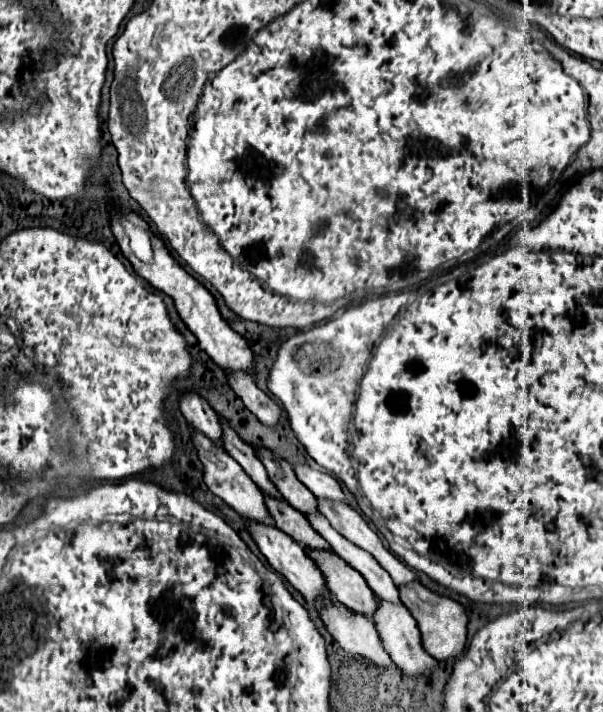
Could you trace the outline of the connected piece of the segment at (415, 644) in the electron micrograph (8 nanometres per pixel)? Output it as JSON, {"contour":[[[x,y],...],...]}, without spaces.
{"contour":[[[379,600],[379,608],[377,608],[375,616],[373,616],[373,622],[375,622],[375,628],[377,628],[379,636],[381,636],[381,640],[383,640],[385,650],[391,654],[395,664],[407,676],[423,678],[423,676],[429,676],[439,666],[439,662],[435,658],[431,658],[431,654],[427,654],[427,650],[423,648],[423,640],[419,636],[419,628],[415,624],[415,618],[411,616],[411,612],[405,606]]]}

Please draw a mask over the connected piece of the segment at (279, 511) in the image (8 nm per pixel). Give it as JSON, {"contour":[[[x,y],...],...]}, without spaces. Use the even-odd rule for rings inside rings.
{"contour":[[[267,498],[267,510],[275,520],[275,526],[285,532],[287,536],[291,536],[295,542],[299,542],[303,548],[311,550],[331,550],[331,546],[323,540],[323,536],[319,536],[319,532],[315,532],[309,524],[309,520],[297,512],[295,508],[291,508],[287,502],[283,500],[275,500],[275,498]]]}

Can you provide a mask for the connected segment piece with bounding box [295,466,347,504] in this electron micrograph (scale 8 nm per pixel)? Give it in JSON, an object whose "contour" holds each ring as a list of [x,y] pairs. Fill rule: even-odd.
{"contour":[[[295,466],[295,474],[317,498],[327,498],[347,504],[347,496],[341,488],[341,482],[335,476],[327,472],[311,470],[311,466]]]}

